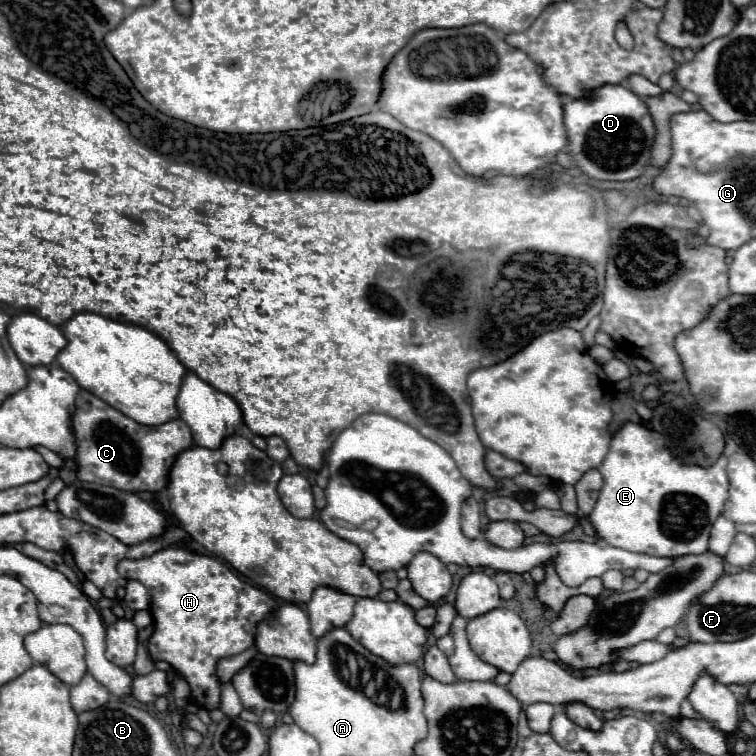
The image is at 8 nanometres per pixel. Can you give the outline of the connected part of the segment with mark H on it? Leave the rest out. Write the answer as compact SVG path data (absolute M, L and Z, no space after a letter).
M164 548L140 560L124 558L118 562L118 572L128 580L142 582L150 592L152 598L150 614L154 618L154 634L150 636L150 644L148 644L150 656L154 660L166 660L176 672L180 672L188 680L192 688L192 700L200 708L206 710L218 708L220 682L216 676L216 662L220 658L236 656L254 644L254 626L258 626L258 622L266 618L270 610L274 610L276 606L274 598L266 590L240 580L240 576L226 562L214 556L194 554L186 548Z

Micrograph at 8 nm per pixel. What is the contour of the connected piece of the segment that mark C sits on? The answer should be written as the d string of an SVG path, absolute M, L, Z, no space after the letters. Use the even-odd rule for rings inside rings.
M80 390L78 394L72 428L76 438L74 460L78 464L78 480L106 484L128 492L160 492L166 486L166 474L176 454L192 446L190 428L180 418L160 426L142 426L88 390ZM82 402L90 402L92 408L82 410Z

